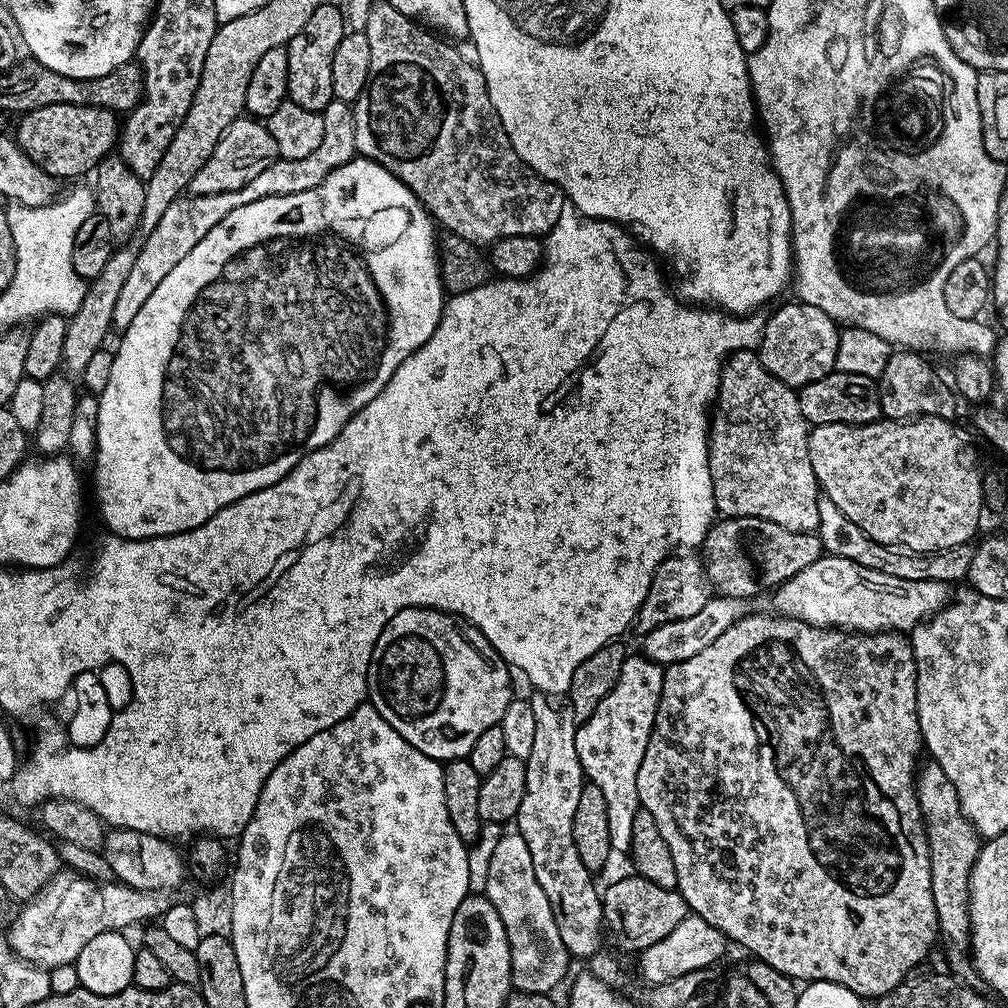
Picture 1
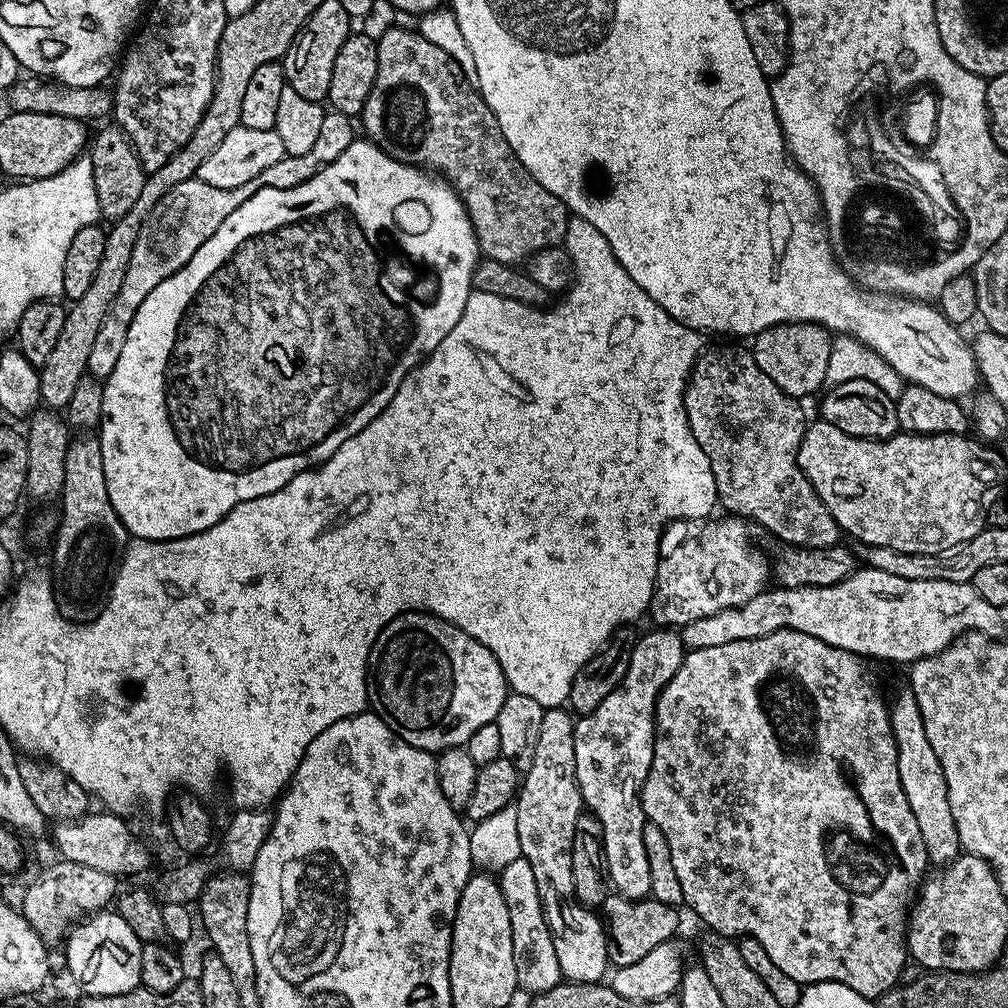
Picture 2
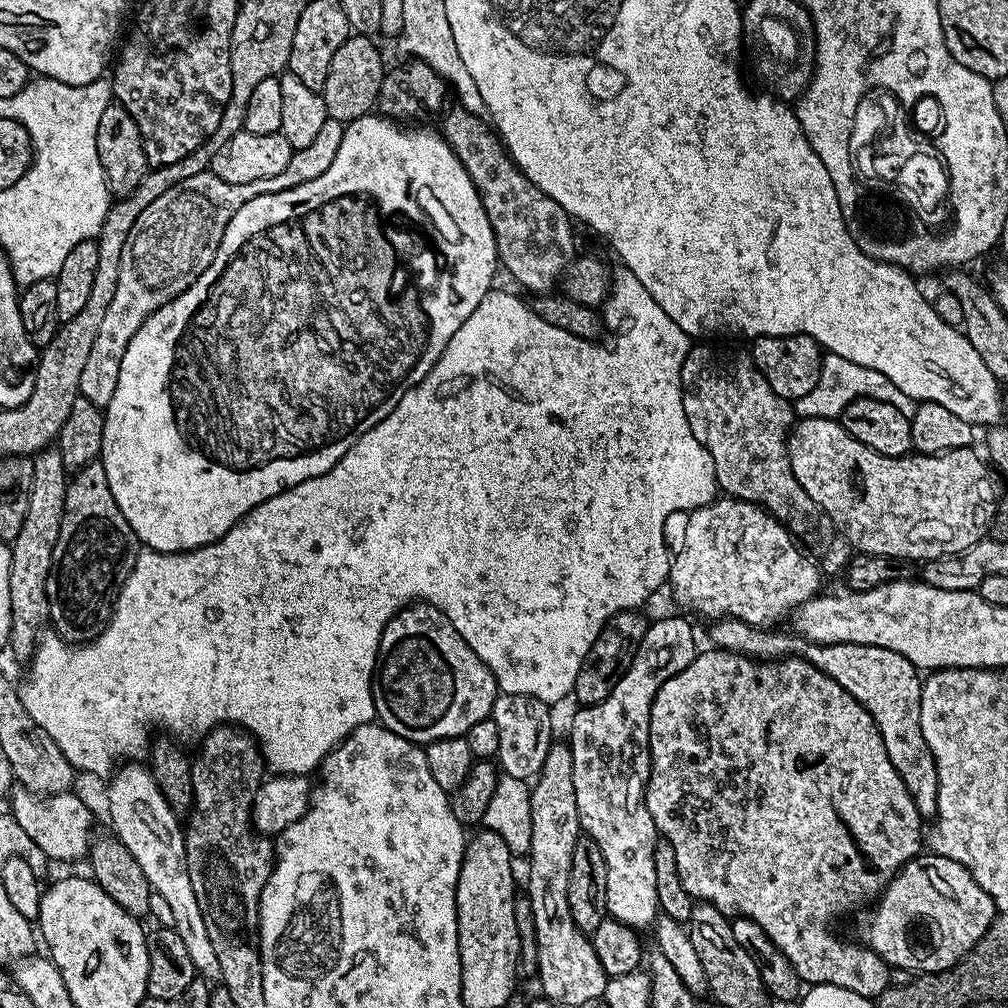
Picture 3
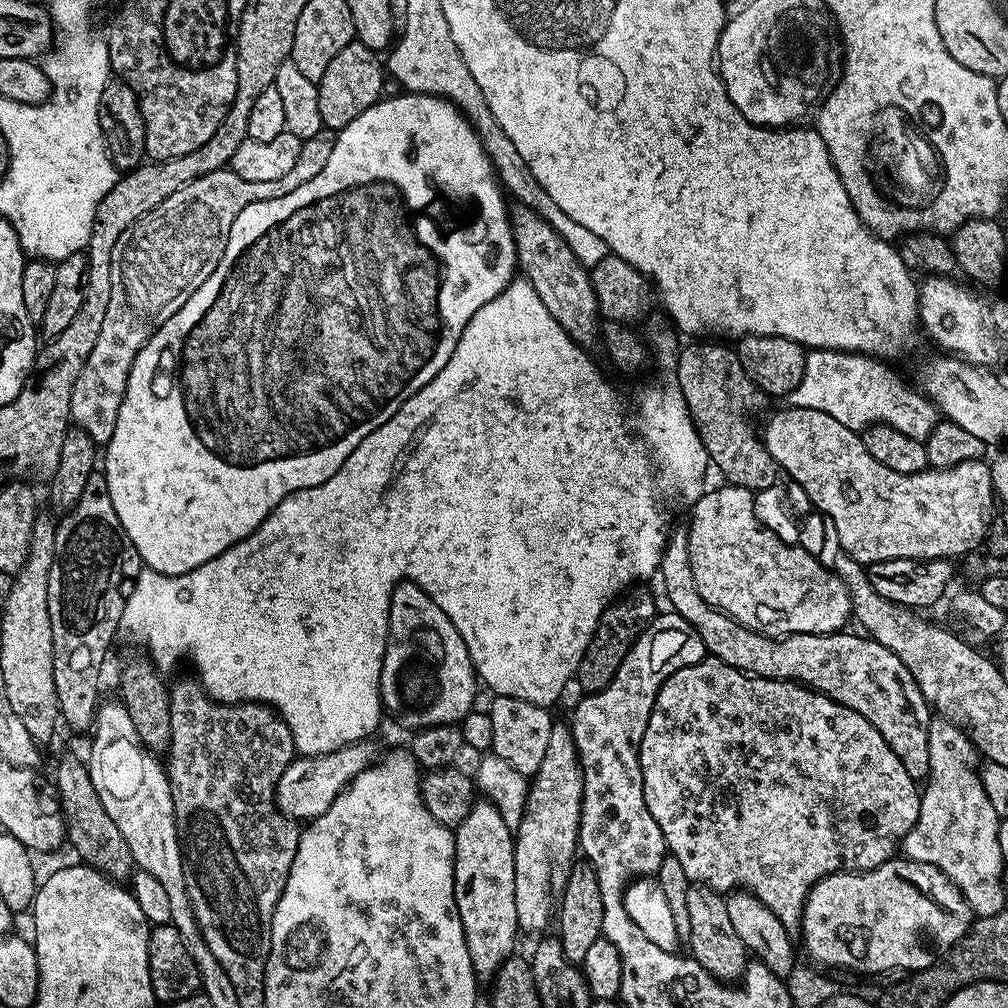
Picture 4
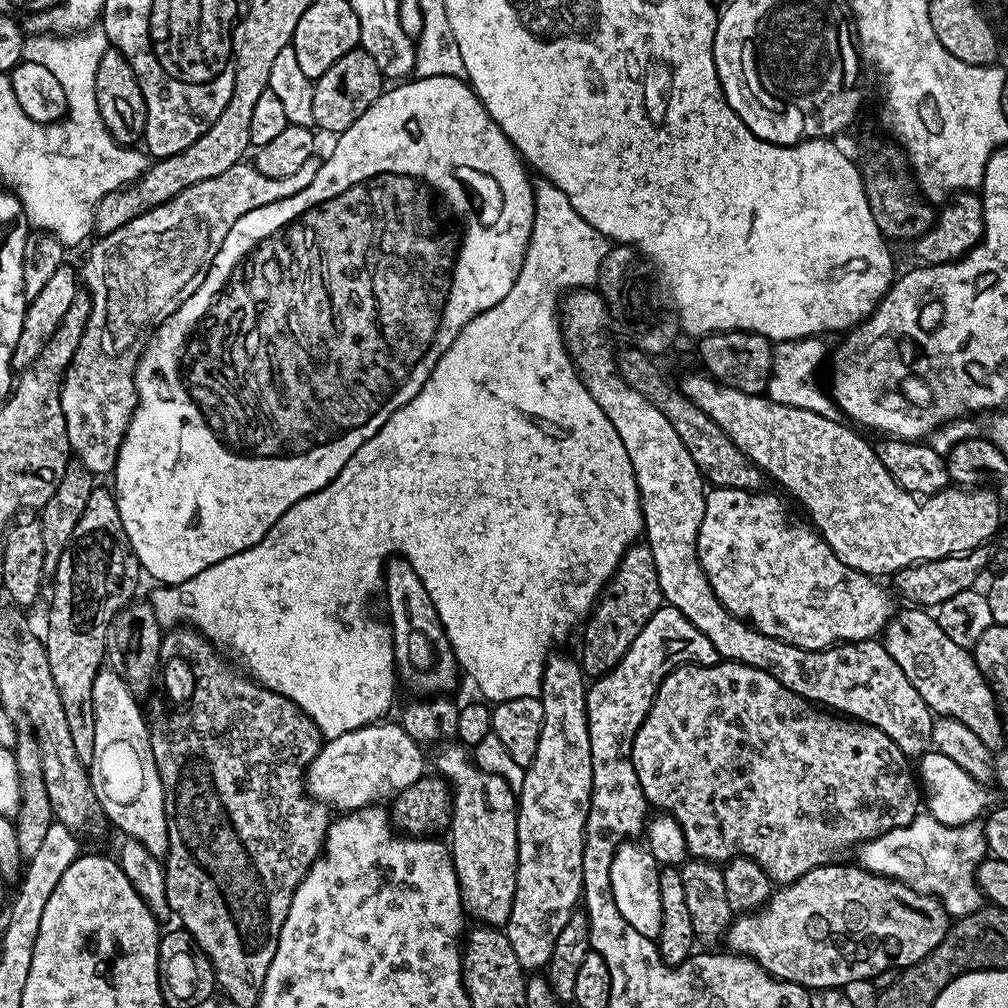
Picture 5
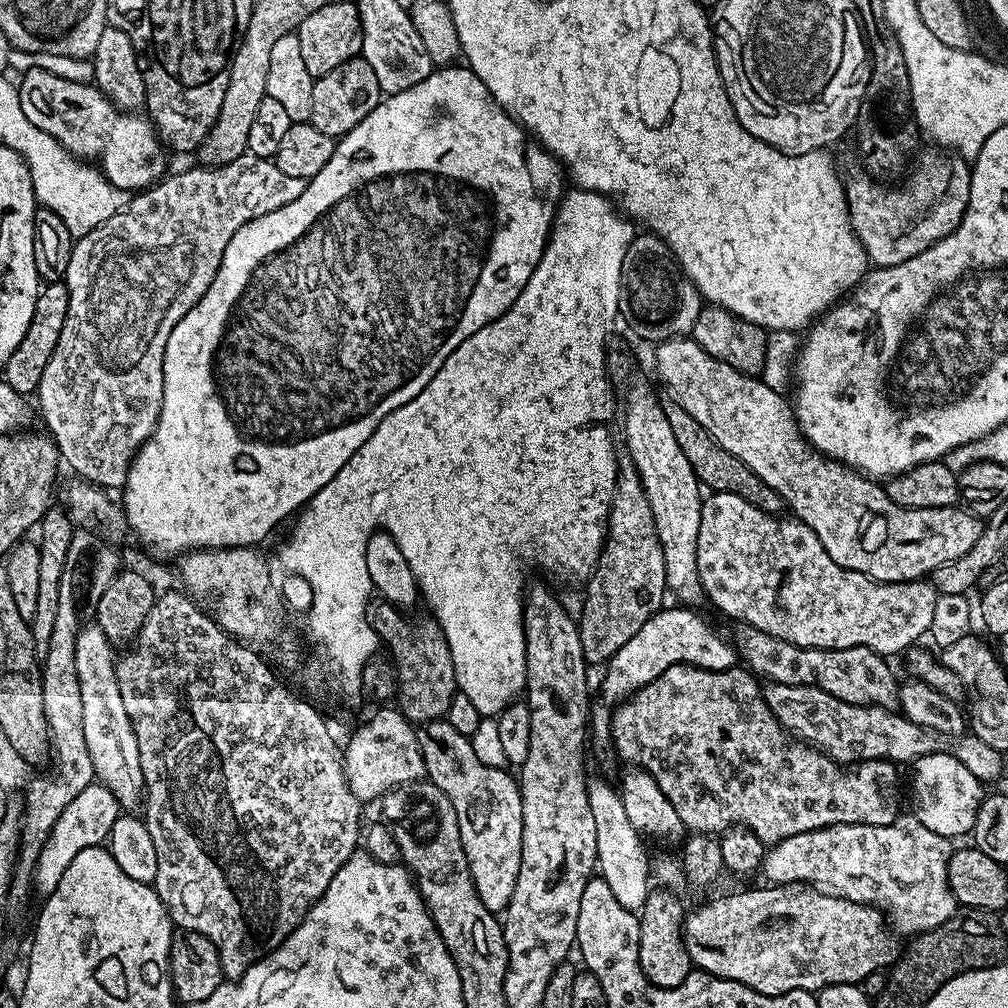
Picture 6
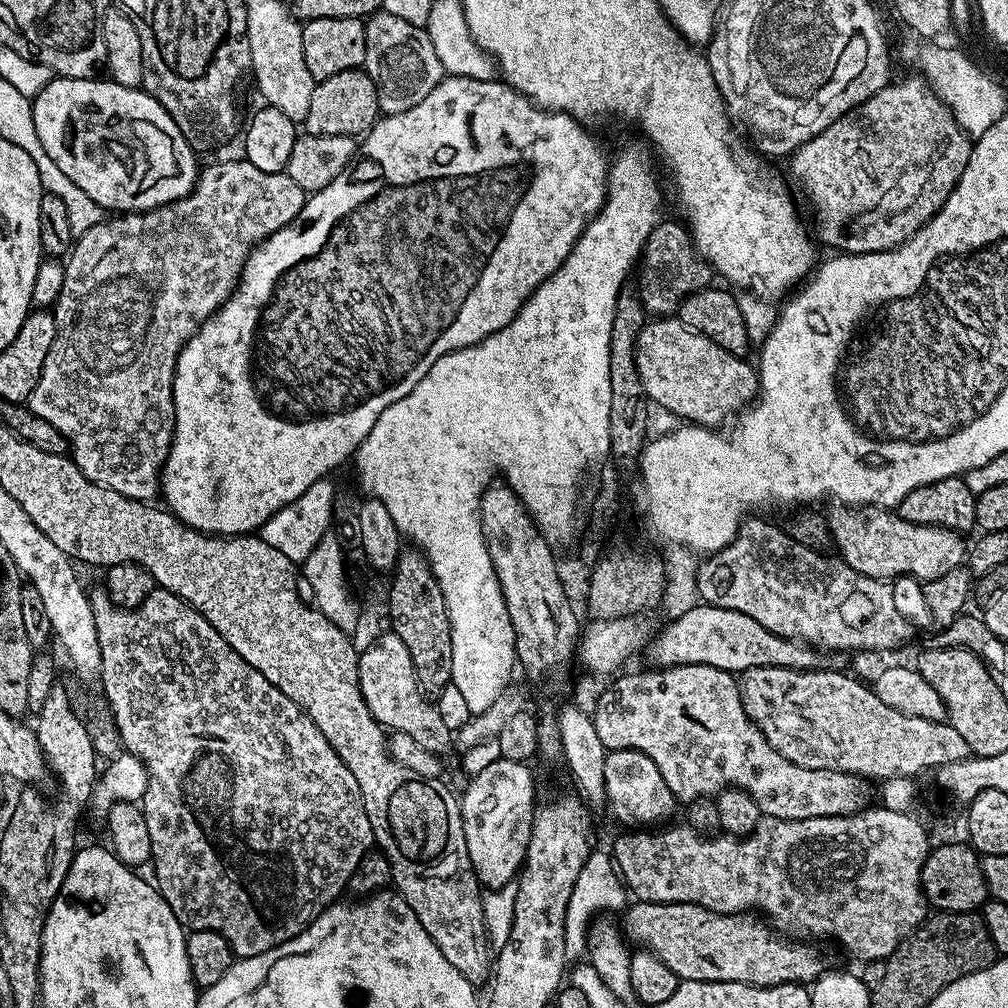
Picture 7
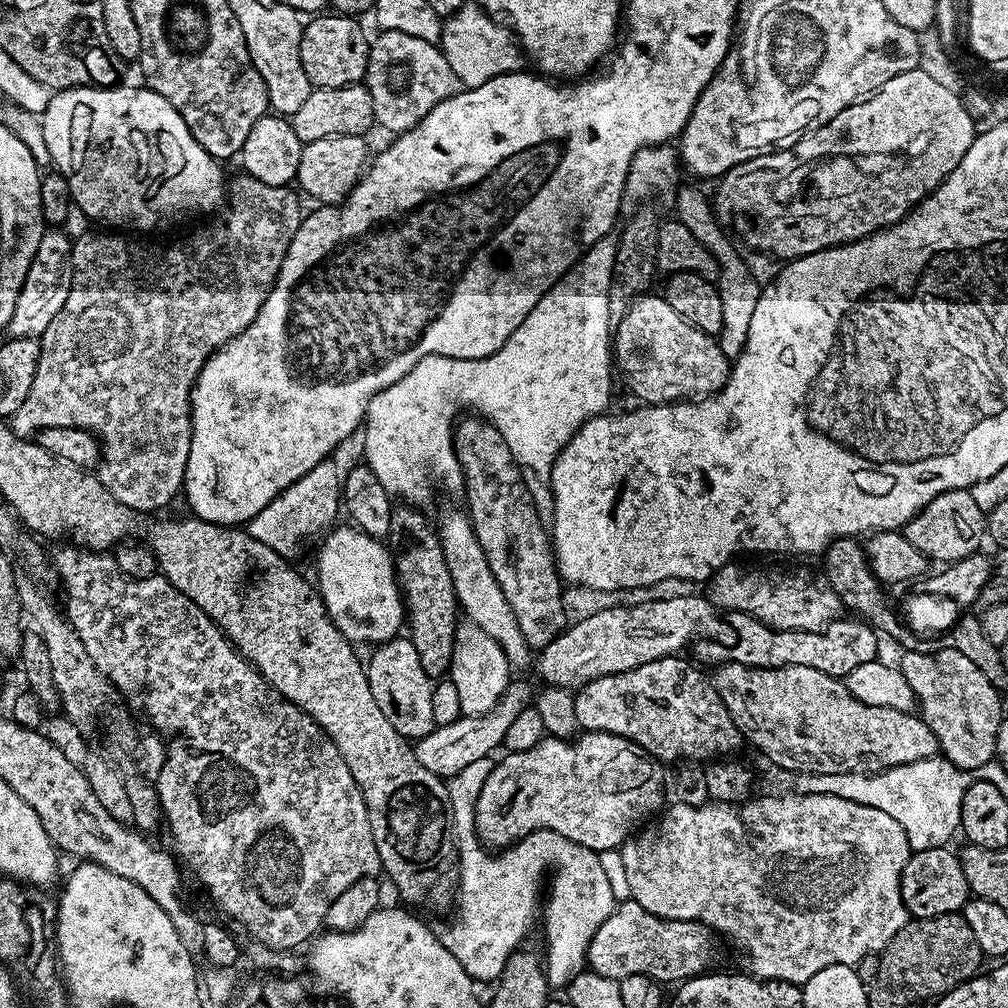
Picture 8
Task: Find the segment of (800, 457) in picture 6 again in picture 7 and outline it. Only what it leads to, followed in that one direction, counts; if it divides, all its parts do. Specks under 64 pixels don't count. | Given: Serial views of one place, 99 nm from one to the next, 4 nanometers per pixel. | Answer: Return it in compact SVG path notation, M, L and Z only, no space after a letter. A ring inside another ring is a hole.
M679 318L649 319L636 338L638 378L642 378L649 401L681 416L681 421L705 428L720 426L724 419L727 421L755 401L758 372L746 361L722 350L700 332L691 332ZM840 506L835 510L837 512L830 516L832 543L835 551L840 551L841 557L839 556L839 559L858 574L885 582L900 576L912 576L919 582L927 582L929 580L937 580L942 574L961 567L965 563L965 537L961 533L952 532L949 528L918 526L914 522L906 522L895 511L887 508Z

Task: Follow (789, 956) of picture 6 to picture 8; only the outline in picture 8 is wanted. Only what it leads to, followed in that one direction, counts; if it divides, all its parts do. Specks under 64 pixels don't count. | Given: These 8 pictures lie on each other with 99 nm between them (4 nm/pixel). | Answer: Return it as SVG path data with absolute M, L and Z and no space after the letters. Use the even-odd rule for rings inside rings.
M631 898L617 903L588 946L586 964L589 969L605 978L620 981L630 974L646 974L650 978L667 982L688 982L692 977L707 973L716 956L712 945L713 929L698 920L667 920L650 914Z

